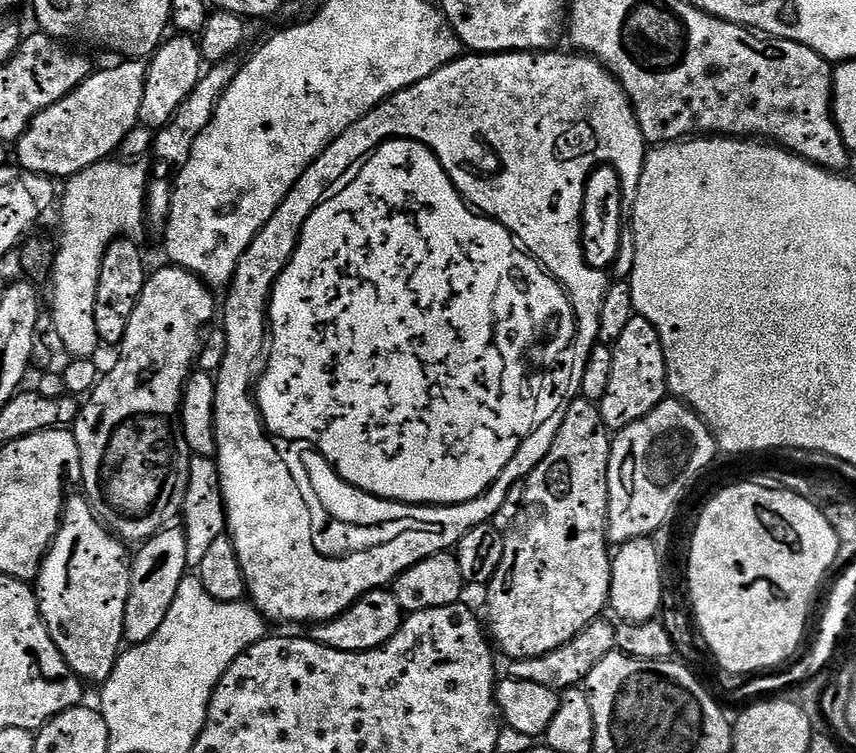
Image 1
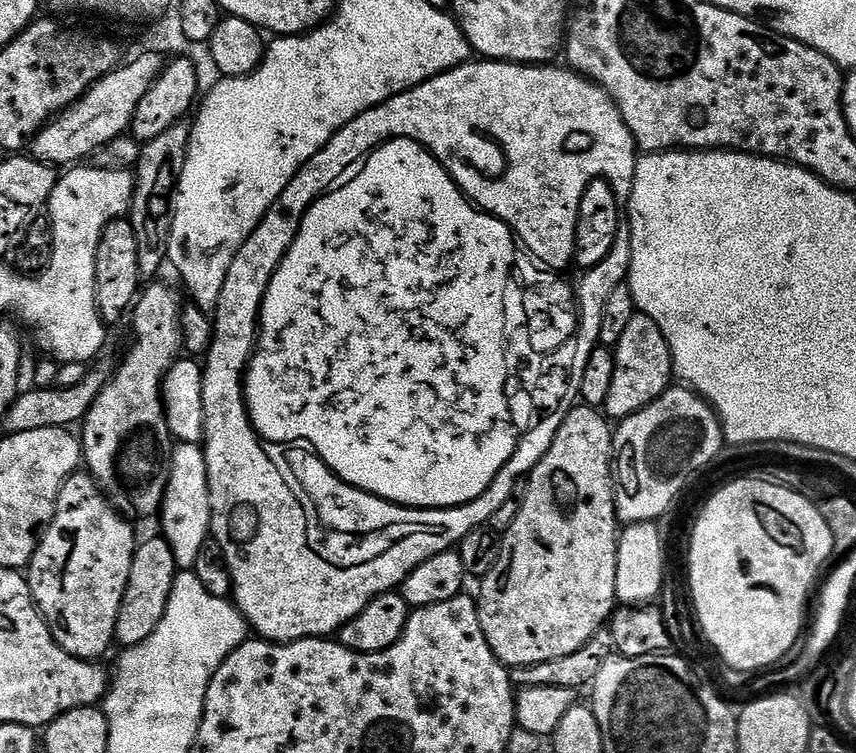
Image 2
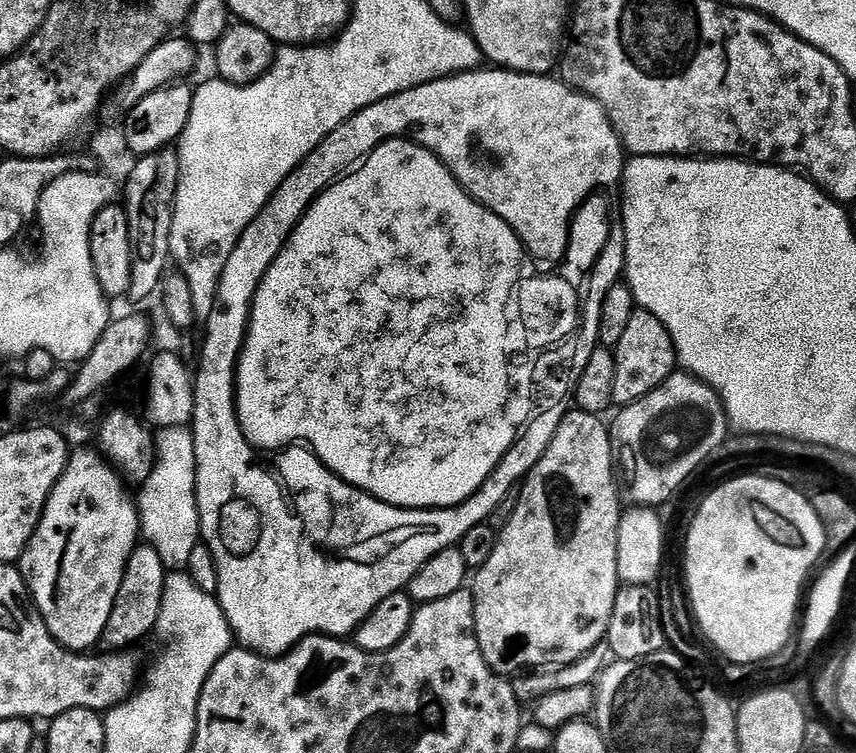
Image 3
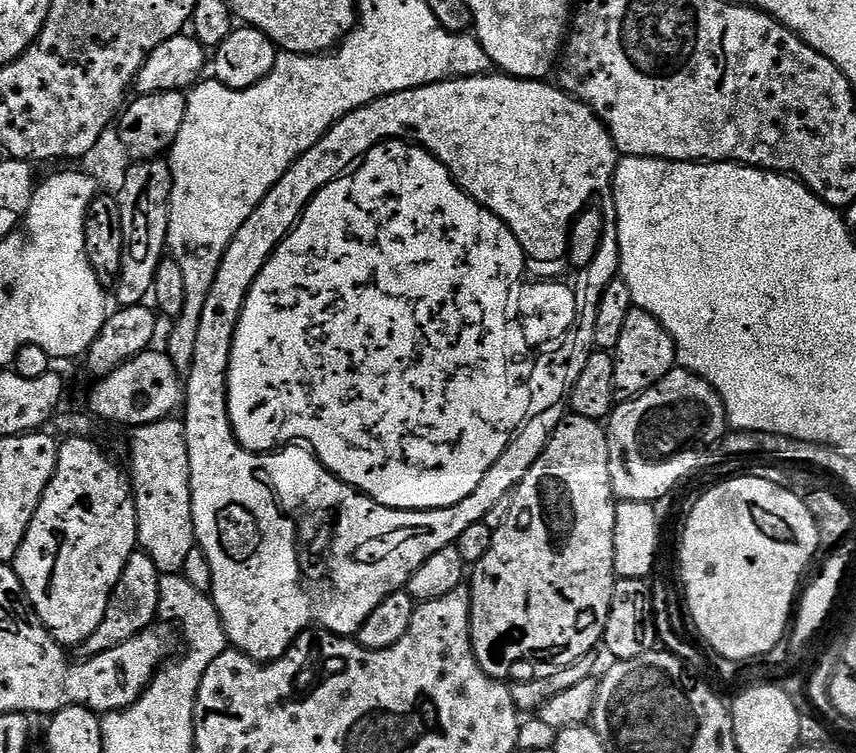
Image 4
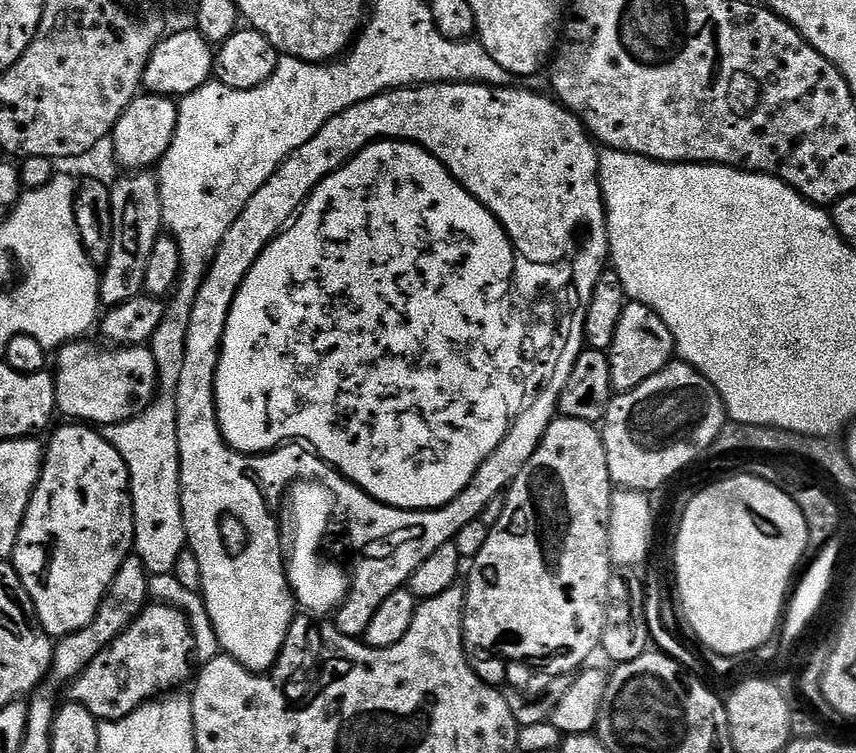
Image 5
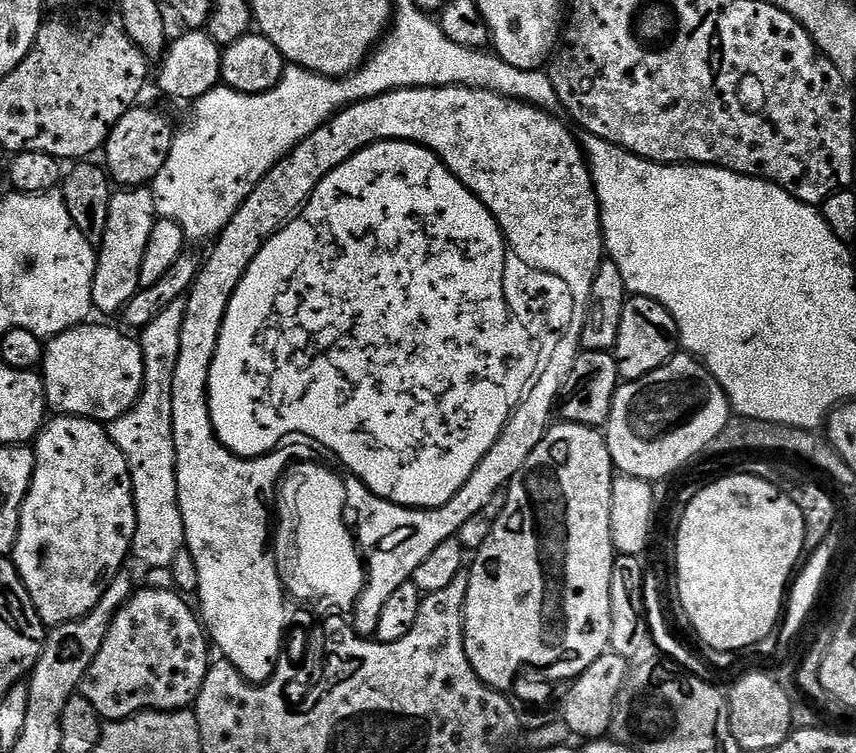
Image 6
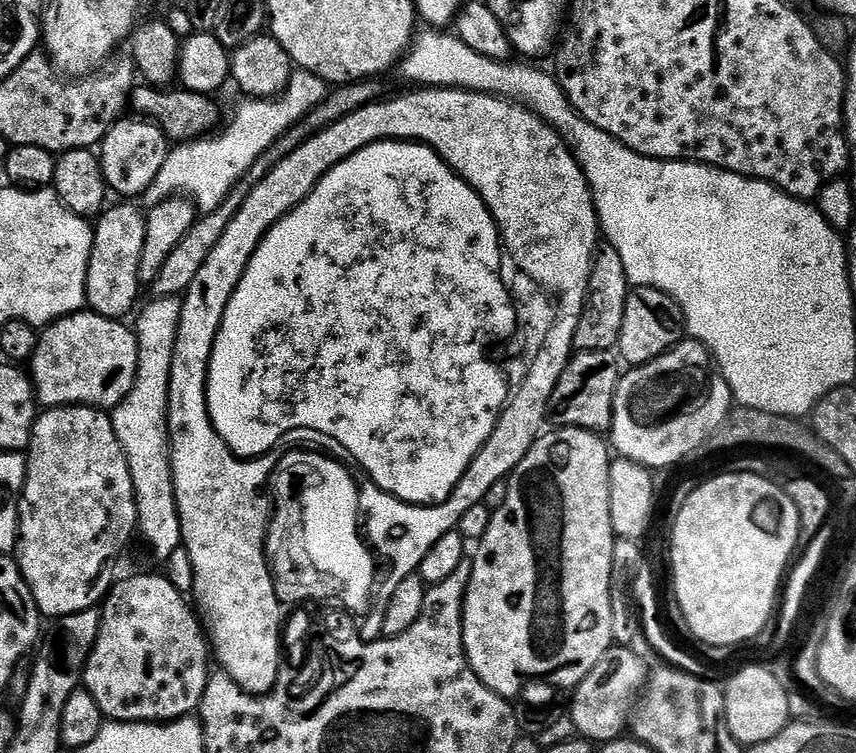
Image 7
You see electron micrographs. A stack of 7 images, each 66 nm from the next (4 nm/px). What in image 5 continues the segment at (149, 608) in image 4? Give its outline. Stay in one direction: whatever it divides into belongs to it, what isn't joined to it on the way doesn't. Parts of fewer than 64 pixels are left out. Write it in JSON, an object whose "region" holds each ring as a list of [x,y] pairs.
{"region":[[[135,554],[128,556],[126,562],[122,562],[114,585],[116,604],[111,604],[111,602],[101,604],[100,613],[92,619],[91,624],[87,624],[84,629],[74,636],[66,636],[55,641],[52,649],[50,680],[53,680],[56,684],[65,683],[64,685],[75,680],[80,673],[86,670],[86,666],[90,666],[90,662],[94,662],[94,658],[98,658],[98,654],[104,651],[120,635],[123,629],[131,626],[133,620],[136,619],[136,615],[143,608],[147,608],[150,603],[148,594],[149,575],[149,572],[144,569],[143,562]]]}

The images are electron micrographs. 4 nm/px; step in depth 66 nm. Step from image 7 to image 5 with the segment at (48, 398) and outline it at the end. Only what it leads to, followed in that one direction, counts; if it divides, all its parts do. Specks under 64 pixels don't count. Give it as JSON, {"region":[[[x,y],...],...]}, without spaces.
{"region":[[[81,338],[65,344],[59,349],[57,356],[60,357],[57,360],[55,357],[57,409],[64,410],[68,404],[68,392],[76,392],[80,388],[80,412],[76,408],[70,409],[67,416],[69,421],[81,420],[89,426],[107,426],[133,420],[138,414],[145,412],[156,399],[160,383],[151,347],[99,348],[96,344],[87,344],[88,342]]]}

